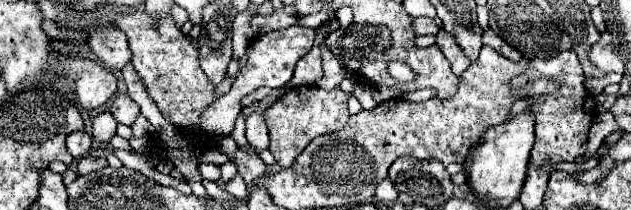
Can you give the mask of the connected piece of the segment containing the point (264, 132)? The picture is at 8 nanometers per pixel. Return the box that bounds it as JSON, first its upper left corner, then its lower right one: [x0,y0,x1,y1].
[246,98,274,152]

